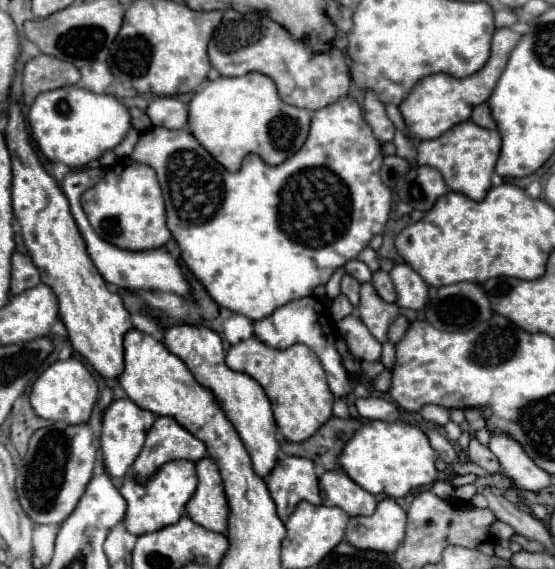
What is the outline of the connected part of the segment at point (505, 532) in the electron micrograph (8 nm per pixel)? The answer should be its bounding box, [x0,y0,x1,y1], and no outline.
[490,523,512,541]

